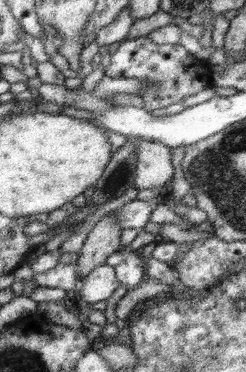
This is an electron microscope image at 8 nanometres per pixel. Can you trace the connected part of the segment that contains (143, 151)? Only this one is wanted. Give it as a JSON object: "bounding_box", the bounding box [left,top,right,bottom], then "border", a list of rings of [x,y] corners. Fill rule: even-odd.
{"bounding_box":[134,141,173,192],"border":[[[137,141],[135,147],[134,187],[165,189],[168,192],[173,180],[171,149],[164,144]]]}

